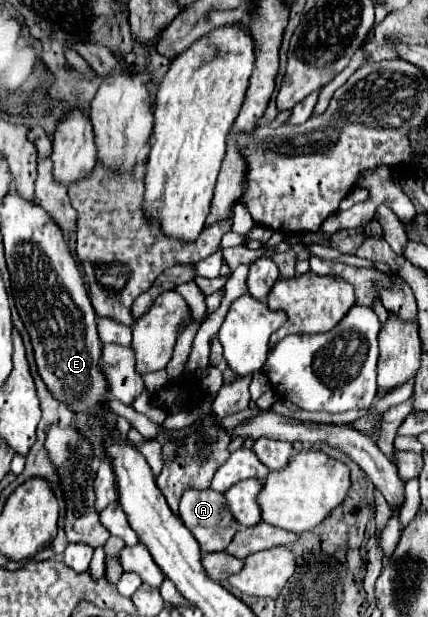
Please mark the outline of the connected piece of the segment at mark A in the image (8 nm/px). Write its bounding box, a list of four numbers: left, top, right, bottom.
[179,488,239,554]

